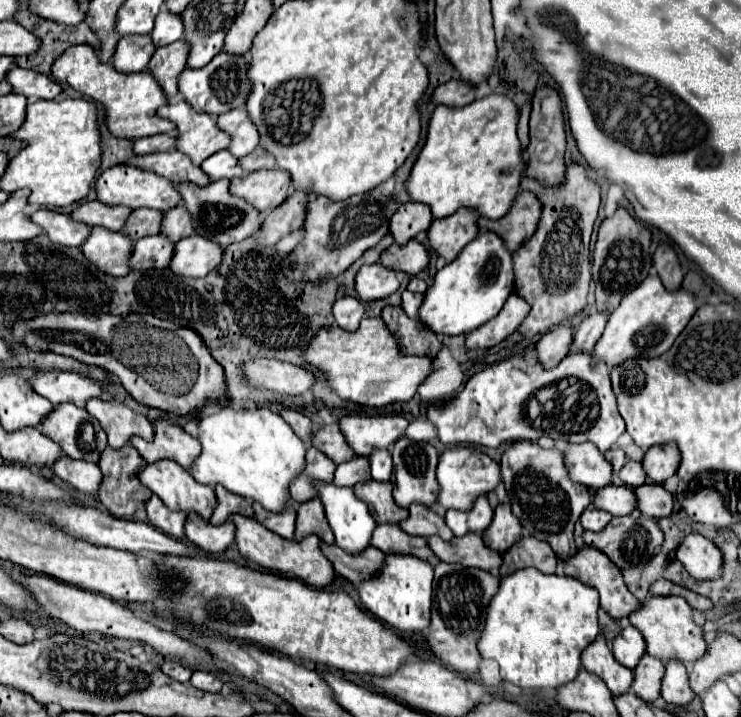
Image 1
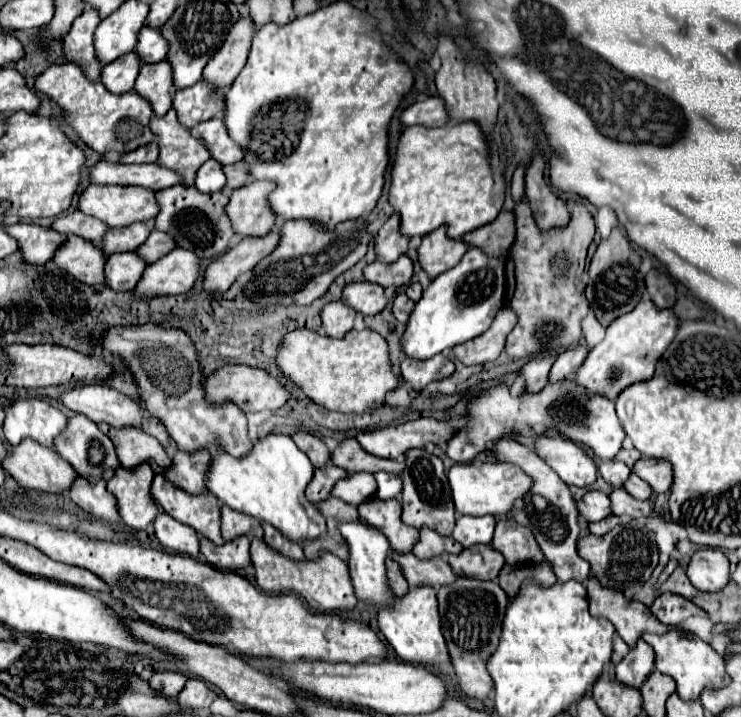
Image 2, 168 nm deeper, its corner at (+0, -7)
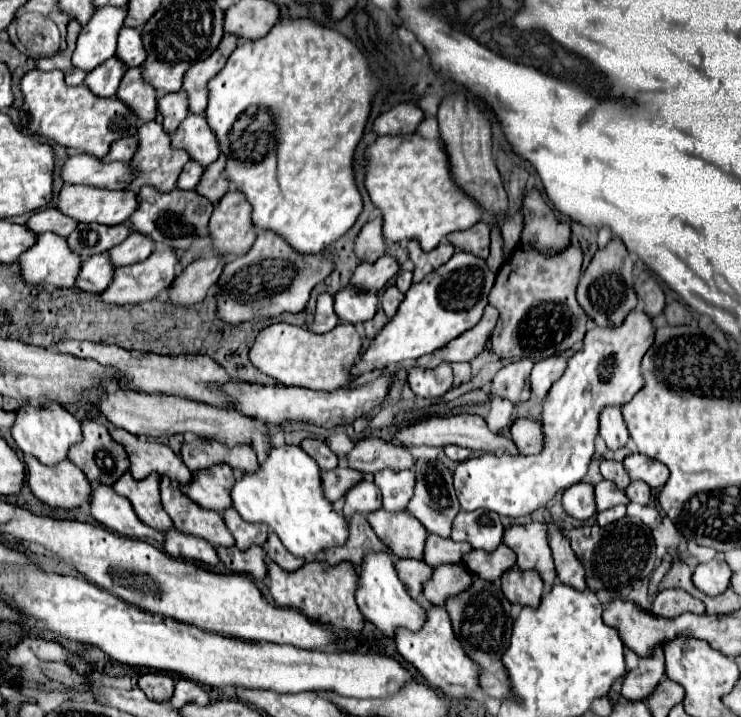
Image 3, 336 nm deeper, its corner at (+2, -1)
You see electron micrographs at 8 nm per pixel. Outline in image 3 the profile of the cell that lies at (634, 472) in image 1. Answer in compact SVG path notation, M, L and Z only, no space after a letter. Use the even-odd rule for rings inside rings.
M639 480L631 482L629 488L625 490L625 494L629 496L631 502L637 502L641 506L647 506L649 500L651 500L651 488L645 482L639 482Z

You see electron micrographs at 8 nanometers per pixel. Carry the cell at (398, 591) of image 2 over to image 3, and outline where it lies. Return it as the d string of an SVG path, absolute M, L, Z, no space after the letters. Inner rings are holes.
M397 560L395 568L409 596L419 600L423 594L423 584L433 576L433 568L423 560Z

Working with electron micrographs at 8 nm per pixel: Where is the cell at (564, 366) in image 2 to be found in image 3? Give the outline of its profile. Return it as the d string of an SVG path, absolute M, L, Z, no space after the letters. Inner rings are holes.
M551 356L545 358L541 362L537 362L531 370L531 394L535 394L537 398L543 398L549 388L553 386L553 382L565 372L567 360L563 356Z

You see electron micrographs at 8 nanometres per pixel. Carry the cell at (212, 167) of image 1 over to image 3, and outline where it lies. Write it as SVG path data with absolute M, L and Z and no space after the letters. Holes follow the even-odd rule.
M187 162L183 166L179 180L177 180L177 188L179 190L193 190L197 186L197 182L201 180L201 174L203 174L203 166L197 166L195 162Z

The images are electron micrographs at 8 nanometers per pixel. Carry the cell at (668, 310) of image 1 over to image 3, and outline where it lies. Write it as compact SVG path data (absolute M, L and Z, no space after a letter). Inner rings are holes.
M633 310L625 322L617 328L595 328L585 334L581 350L577 350L563 372L563 376L551 386L547 400L543 404L543 416L541 416L541 428L543 428L543 450L535 456L497 456L497 454L481 454L475 458L469 458L461 462L455 468L453 480L455 490L461 502L463 510L493 510L501 516L527 516L539 508L543 508L559 490L565 490L587 474L591 458L595 454L595 436L599 432L599 414L605 406L623 406L627 404L633 394L643 386L643 378L639 372L639 362L645 354L645 350L653 344L655 328L651 324L651 318L647 318L645 312Z

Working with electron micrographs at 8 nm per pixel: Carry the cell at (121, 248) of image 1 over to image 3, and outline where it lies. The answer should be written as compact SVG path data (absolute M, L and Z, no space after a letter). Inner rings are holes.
M41 234L37 236L37 242L19 256L17 264L21 268L21 278L27 284L73 288L81 258L65 246L65 238Z

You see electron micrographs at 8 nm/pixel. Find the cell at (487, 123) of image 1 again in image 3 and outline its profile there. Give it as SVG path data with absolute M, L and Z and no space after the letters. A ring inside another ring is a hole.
M417 134L407 136L381 136L365 150L365 188L369 192L371 202L383 214L383 240L385 242L401 242L401 240L417 240L423 252L433 250L441 238L451 232L467 230L473 222L483 218L483 210L453 182L449 172L447 154L443 150L443 142L425 140Z

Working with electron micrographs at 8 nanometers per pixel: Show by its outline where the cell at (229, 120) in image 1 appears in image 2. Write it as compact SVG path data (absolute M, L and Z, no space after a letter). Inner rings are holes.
M211 118L193 126L191 134L199 140L205 140L205 146L209 148L211 156L223 166L243 160L243 148L235 144L235 140L229 136L223 118Z

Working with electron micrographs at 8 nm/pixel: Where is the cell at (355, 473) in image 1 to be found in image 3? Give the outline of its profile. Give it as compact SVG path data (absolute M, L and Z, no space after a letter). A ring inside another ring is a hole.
M365 476L361 486L355 486L345 496L345 516L351 518L353 514L371 514L381 508L381 492L377 490L373 476Z

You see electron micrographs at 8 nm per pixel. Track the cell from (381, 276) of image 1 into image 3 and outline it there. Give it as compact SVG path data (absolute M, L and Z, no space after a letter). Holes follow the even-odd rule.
M347 286L345 290L339 290L335 296L335 314L339 322L347 322L347 324L367 322L375 316L375 306L377 306L375 290L367 292Z

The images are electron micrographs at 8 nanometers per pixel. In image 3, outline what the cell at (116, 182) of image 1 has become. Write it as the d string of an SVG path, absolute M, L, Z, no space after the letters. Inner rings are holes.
M63 186L57 198L57 210L77 222L115 226L127 222L133 210L137 210L137 192Z

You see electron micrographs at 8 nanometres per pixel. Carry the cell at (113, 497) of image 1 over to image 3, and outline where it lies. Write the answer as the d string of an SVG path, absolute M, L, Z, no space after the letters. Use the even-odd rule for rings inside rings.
M127 472L113 484L113 488L115 488L117 494L125 496L133 504L137 516L147 526L151 526L155 530L161 530L161 532L167 532L167 530L173 528L173 522L171 522L171 518L167 516L167 512L161 506L159 482L161 482L159 474L149 474L149 478L137 482Z

